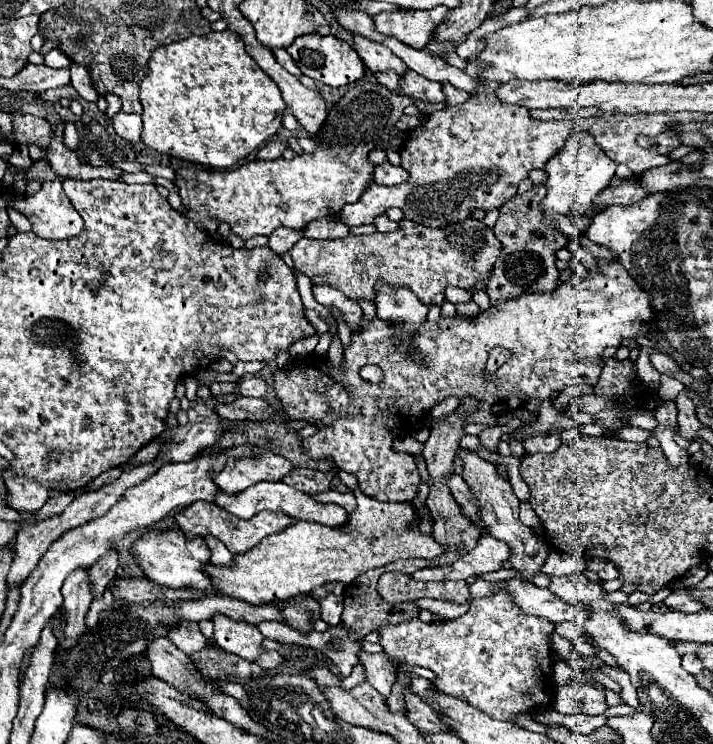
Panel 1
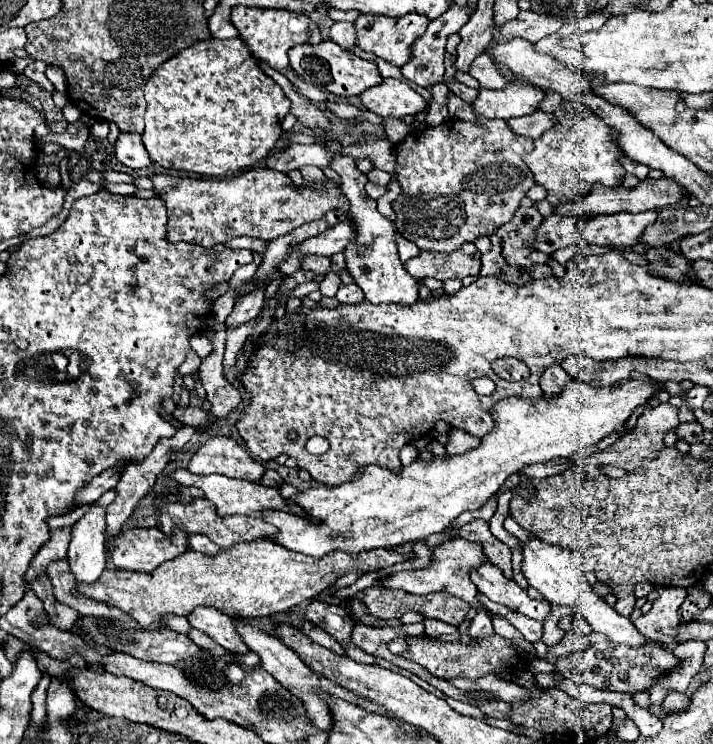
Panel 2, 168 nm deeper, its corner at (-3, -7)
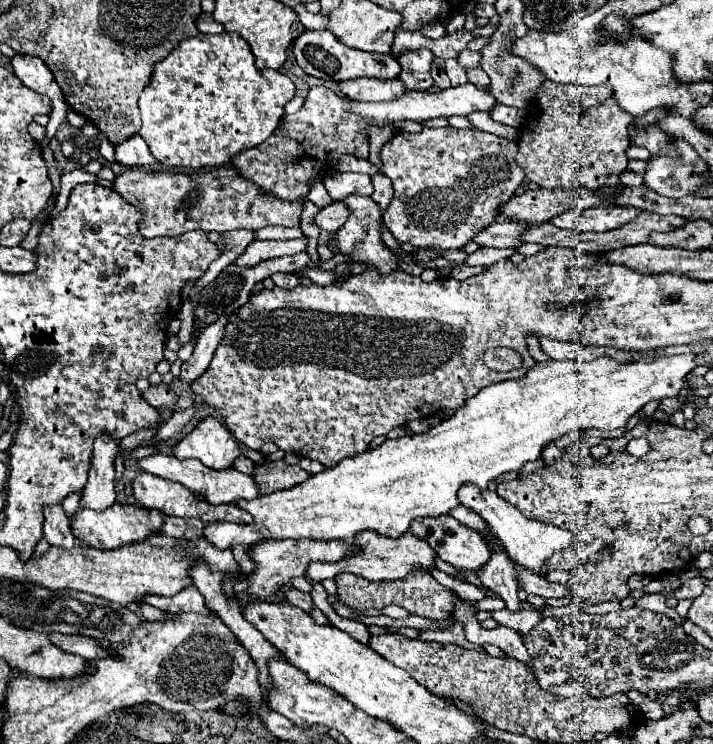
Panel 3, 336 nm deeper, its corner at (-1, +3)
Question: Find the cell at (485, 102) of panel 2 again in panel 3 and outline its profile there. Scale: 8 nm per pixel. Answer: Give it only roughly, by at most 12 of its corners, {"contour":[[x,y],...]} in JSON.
{"contour":[[471,83],[361,103],[311,87],[281,135],[231,159],[263,193],[303,203],[369,129],[489,111]]}

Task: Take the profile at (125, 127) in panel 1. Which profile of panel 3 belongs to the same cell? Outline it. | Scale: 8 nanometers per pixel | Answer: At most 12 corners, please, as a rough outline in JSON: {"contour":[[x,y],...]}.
{"contour":[[141,135],[115,147],[123,167],[153,165]]}

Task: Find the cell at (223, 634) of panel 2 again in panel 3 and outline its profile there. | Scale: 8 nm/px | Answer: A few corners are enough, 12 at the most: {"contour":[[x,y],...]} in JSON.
{"contour":[[193,587],[173,597],[151,595],[145,603],[161,611],[209,615],[205,599]]}

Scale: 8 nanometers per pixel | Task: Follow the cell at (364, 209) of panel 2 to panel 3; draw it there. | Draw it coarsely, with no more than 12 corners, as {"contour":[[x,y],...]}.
{"contour":[[347,197],[339,251],[381,273],[397,257],[381,239],[383,215],[369,197]]}

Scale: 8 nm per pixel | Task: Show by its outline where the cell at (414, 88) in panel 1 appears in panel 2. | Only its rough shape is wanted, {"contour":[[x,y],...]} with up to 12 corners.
{"contour":[[383,79],[361,95],[381,117],[417,115],[429,101],[405,81]]}

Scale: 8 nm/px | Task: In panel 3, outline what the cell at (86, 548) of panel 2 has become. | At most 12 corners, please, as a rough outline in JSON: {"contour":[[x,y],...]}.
{"contour":[[109,433],[93,441],[81,509],[115,503],[119,441]]}

